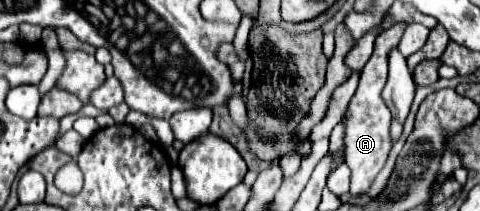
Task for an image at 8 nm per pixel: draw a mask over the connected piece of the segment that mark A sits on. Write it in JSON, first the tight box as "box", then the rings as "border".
{"box":[345,23,407,195],"border":[[[395,23],[391,29],[383,31],[375,39],[375,51],[367,65],[361,71],[359,87],[355,95],[351,97],[351,103],[347,107],[347,131],[345,131],[345,163],[351,167],[351,195],[363,195],[371,189],[371,183],[383,169],[389,149],[391,149],[391,137],[389,137],[389,123],[391,123],[391,111],[387,109],[381,91],[387,83],[387,53],[395,49],[401,41],[403,29],[407,29],[407,23]]]}

